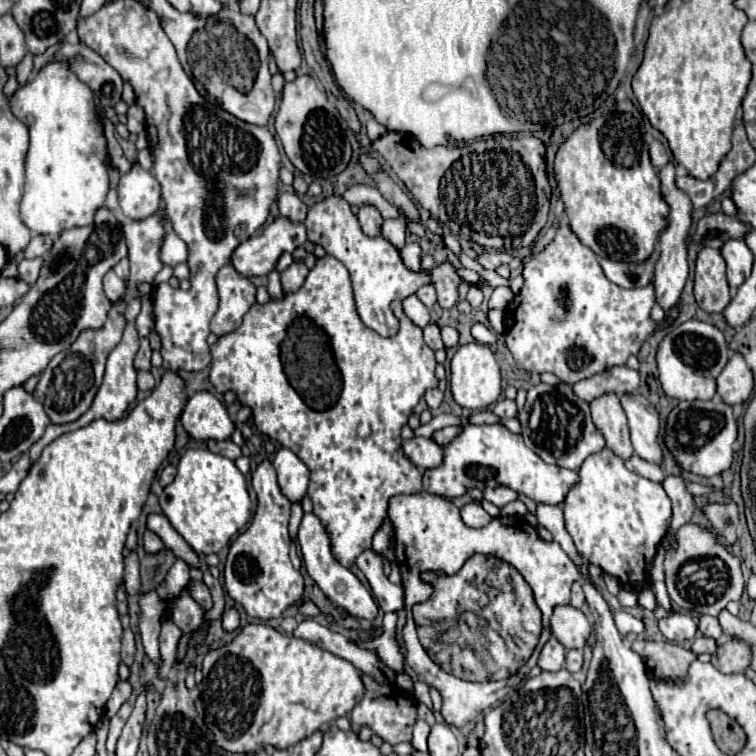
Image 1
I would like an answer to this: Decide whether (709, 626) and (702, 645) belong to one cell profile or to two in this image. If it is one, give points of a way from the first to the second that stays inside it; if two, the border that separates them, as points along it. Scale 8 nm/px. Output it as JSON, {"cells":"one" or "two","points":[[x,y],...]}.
{"cells":"two","points":[[700,635],[711,637],[712,639],[715,639],[719,642]]}

